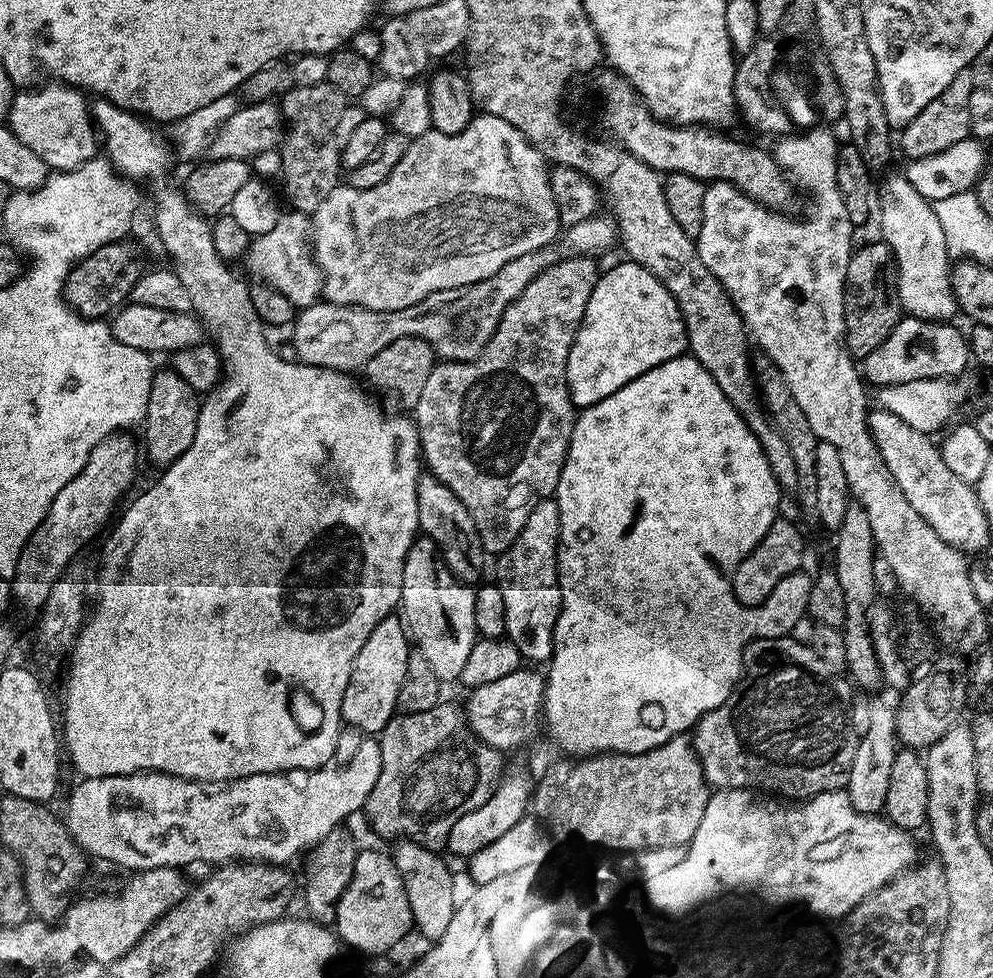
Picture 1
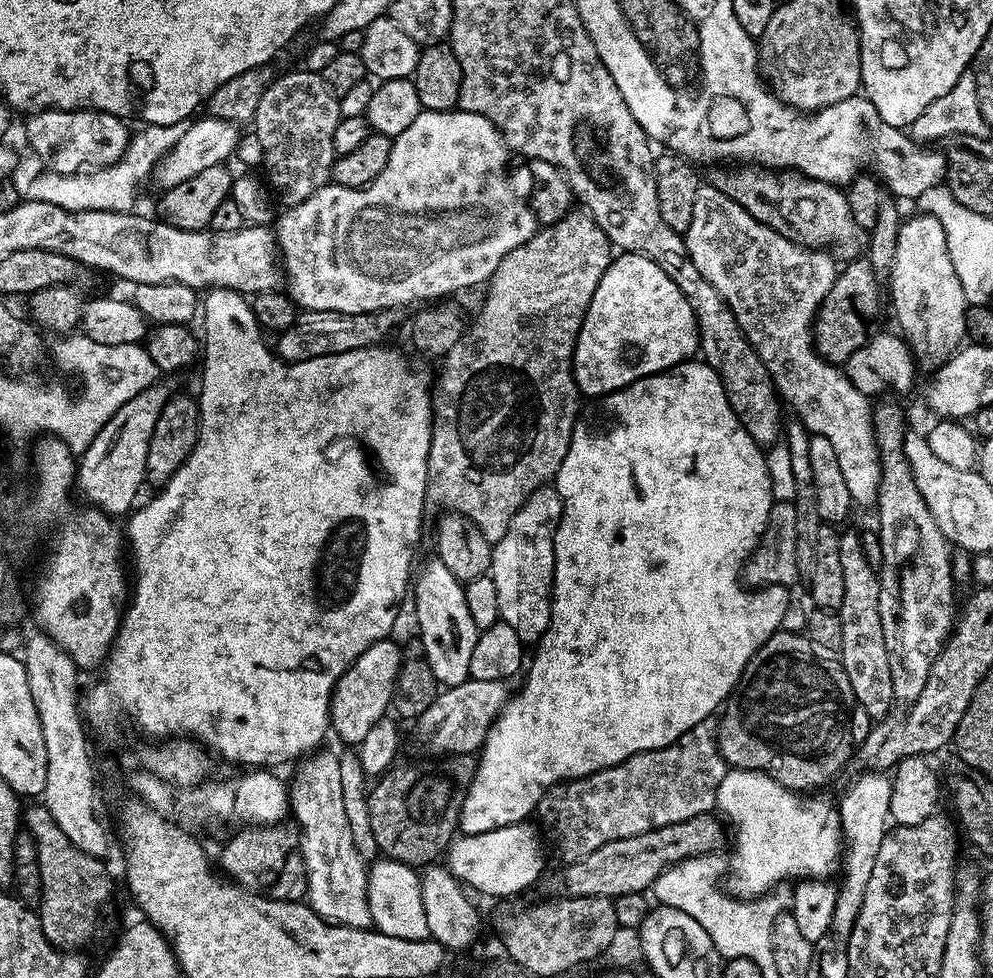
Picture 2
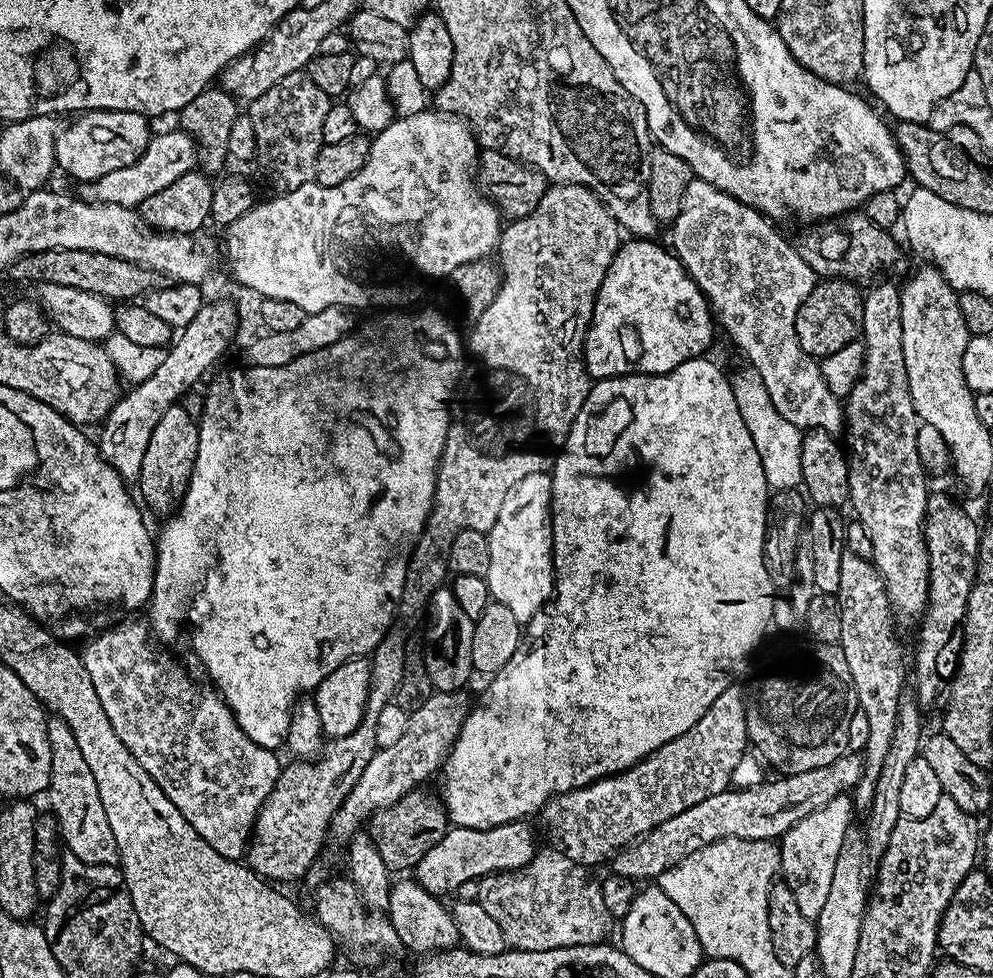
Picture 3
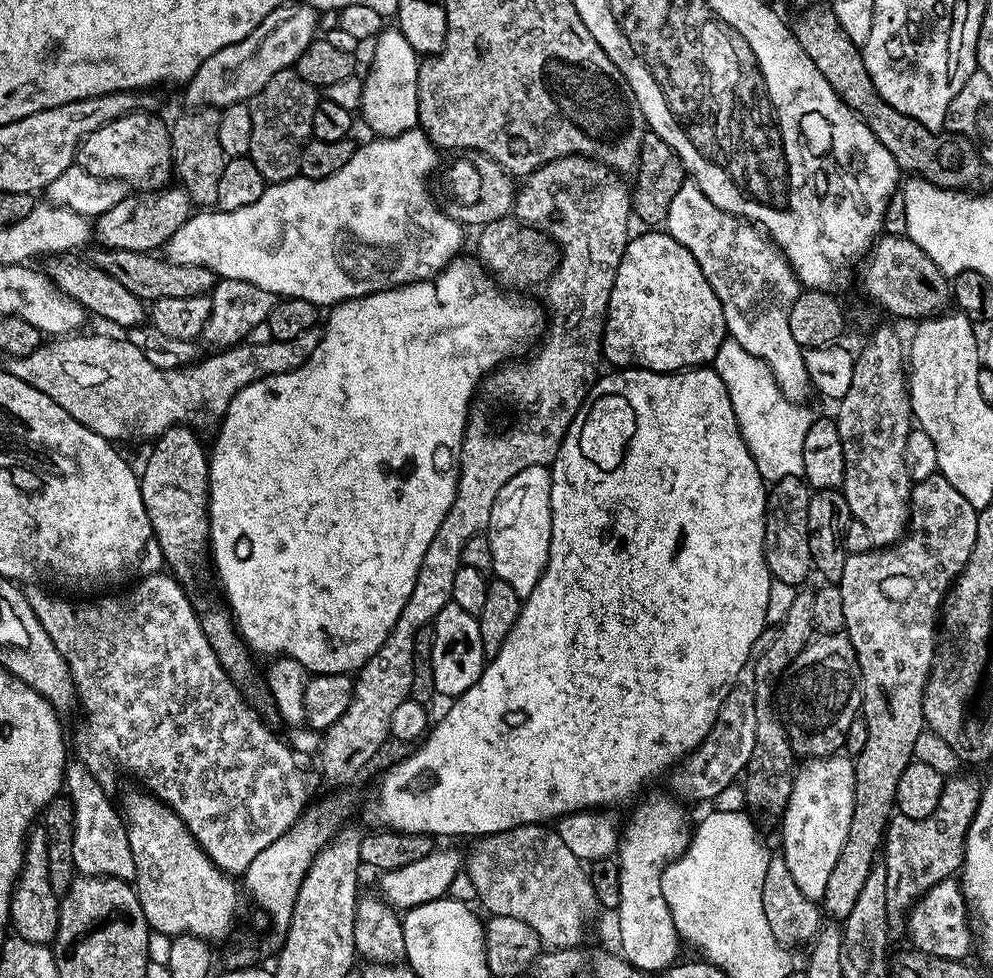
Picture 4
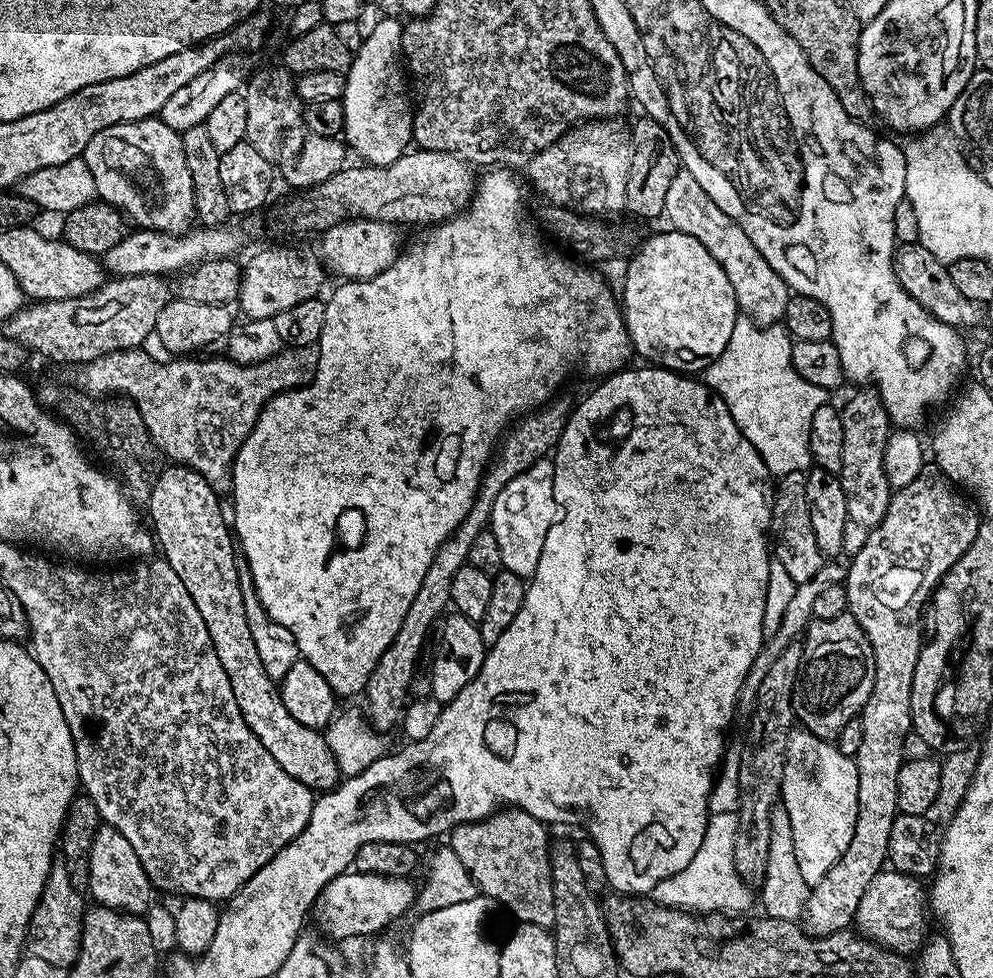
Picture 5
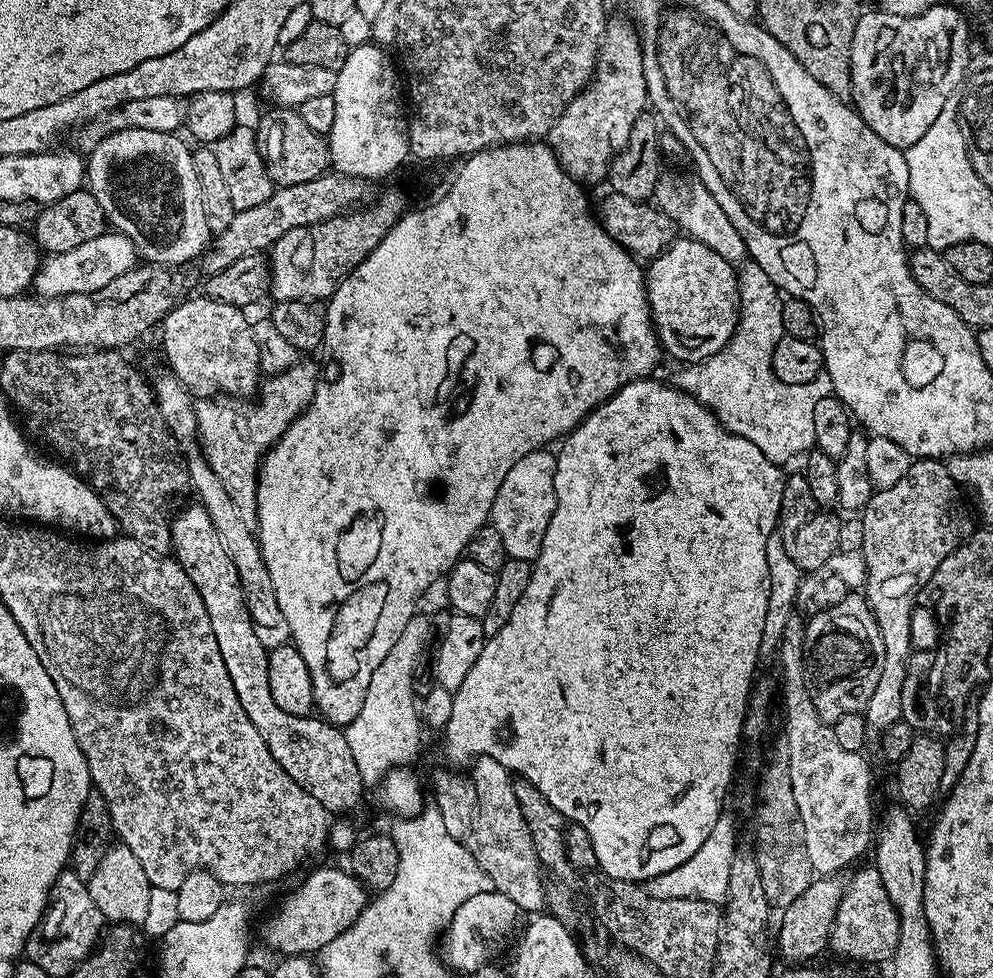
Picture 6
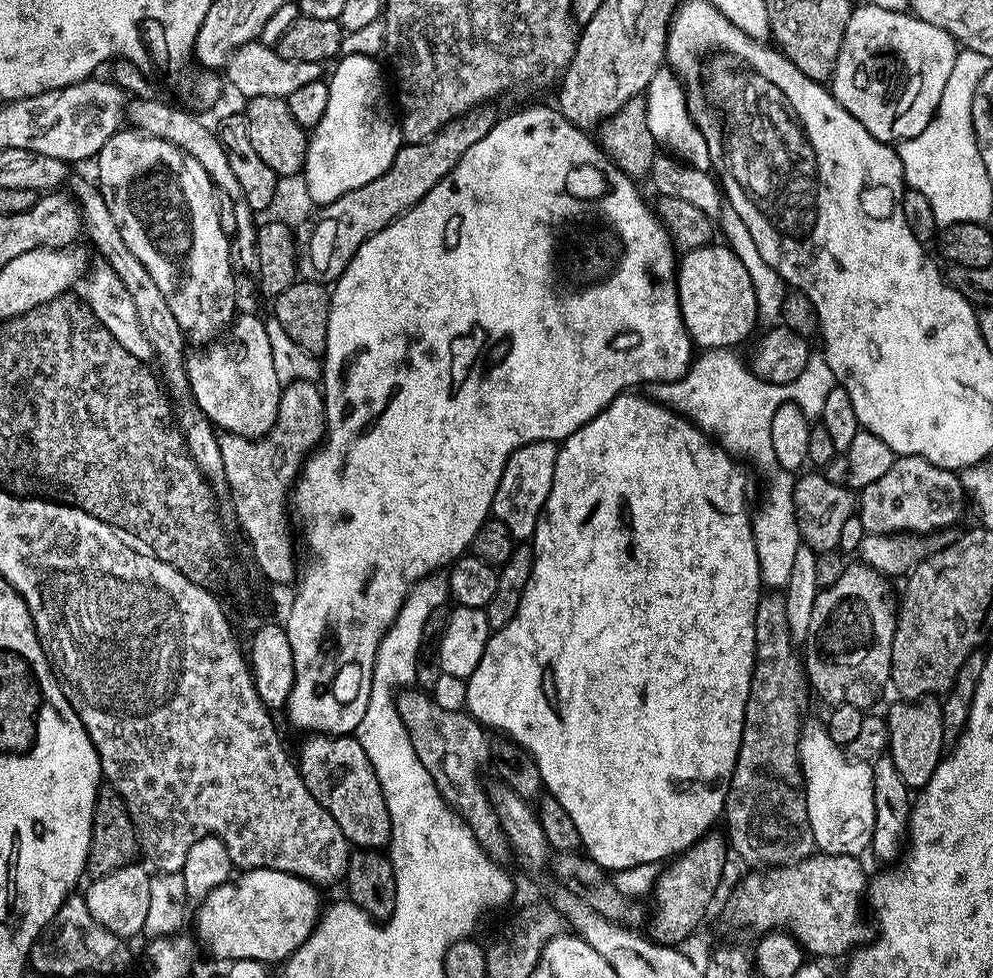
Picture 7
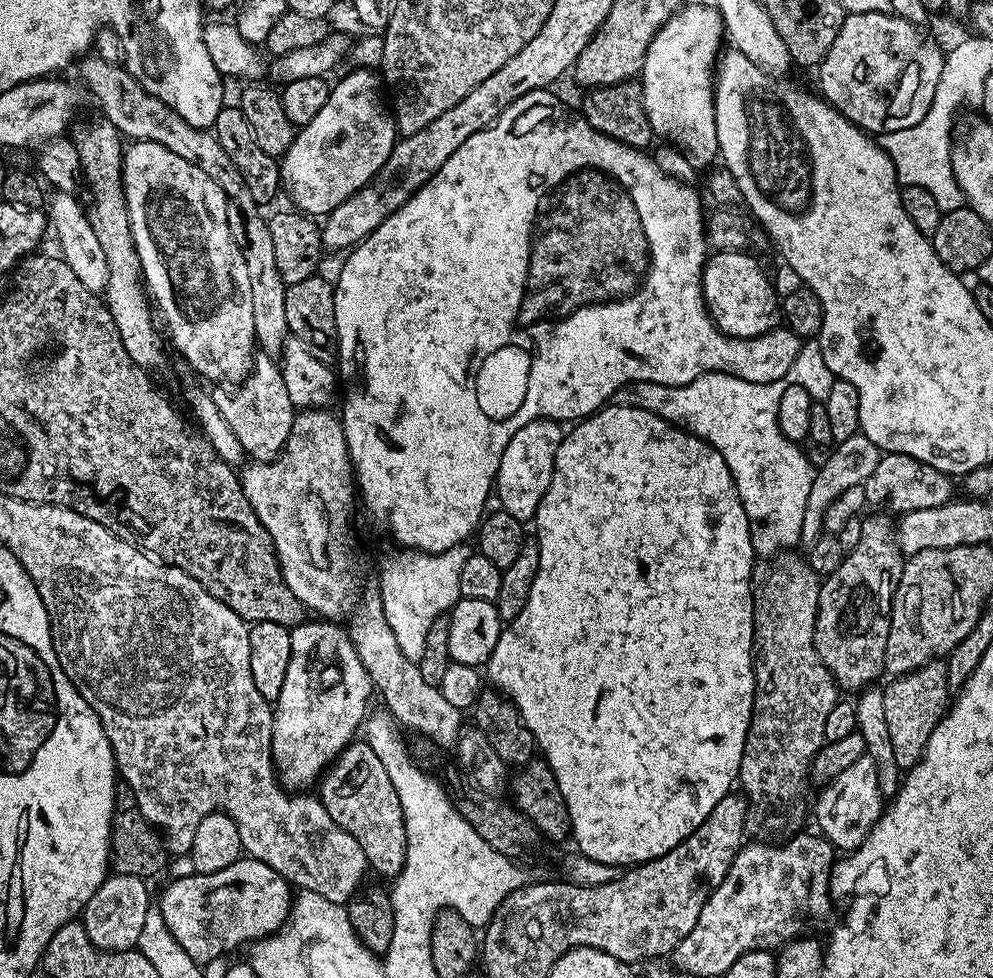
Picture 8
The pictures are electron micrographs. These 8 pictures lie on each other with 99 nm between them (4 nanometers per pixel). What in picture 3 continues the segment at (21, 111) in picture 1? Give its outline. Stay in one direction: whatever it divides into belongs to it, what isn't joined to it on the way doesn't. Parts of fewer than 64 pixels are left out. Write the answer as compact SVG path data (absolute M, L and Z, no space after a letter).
M86 112L75 117L68 129L56 138L56 166L76 182L97 180L110 170L122 170L124 164L135 164L150 139L149 117L137 112Z

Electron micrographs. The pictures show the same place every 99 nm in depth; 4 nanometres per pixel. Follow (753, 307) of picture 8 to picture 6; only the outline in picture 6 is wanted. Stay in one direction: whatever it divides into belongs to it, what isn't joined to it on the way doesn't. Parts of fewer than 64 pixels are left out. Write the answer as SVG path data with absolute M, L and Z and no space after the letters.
M691 238L675 239L660 256L653 259L651 263L647 265L646 291L648 293L648 308L652 311L652 323L656 330L656 337L660 339L661 349L663 349L667 355L669 352L674 359L680 360L676 362L679 362L681 365L696 364L699 360L705 360L714 354L718 354L718 350L722 350L730 342L730 338L734 334L734 330L740 318L740 282L738 279L738 272L734 267L733 261L722 258L722 254L710 250L710 246L706 246L702 242L698 242Z

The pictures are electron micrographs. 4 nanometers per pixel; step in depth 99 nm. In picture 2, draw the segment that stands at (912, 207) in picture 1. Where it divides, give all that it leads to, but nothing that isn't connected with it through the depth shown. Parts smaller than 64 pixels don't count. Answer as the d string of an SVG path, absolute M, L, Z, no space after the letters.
M915 214L903 221L897 236L897 250L894 253L893 266L890 273L892 280L892 312L896 315L899 335L908 341L912 355L921 369L935 370L965 343L966 310L968 299L964 297L962 282L958 282L958 273L954 270L954 262L950 262L950 250L946 246L946 230L942 230L942 222L933 216Z

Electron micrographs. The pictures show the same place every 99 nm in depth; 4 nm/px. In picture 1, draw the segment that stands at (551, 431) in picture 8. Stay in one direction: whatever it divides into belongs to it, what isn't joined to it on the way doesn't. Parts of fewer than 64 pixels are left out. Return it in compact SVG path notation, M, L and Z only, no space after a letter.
M549 498L538 502L538 506L534 506L534 510L530 510L530 518L526 518L526 526L522 526L522 534L518 534L518 538L505 552L499 557L500 560L500 577L498 583L502 590L502 599L506 601L506 636L507 639L514 642L514 646L518 646L521 657L528 662L536 662L532 660L551 661L552 647L554 646L554 630L558 622L558 614L560 613L560 570L556 566L556 555L560 549L560 511L556 505L555 499Z

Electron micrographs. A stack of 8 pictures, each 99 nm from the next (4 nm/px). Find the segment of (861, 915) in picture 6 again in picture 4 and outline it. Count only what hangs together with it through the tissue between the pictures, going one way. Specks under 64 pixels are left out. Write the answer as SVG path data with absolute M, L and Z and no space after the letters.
M949 878L938 882L934 887L921 896L915 904L912 905L907 913L908 919L908 936L911 947L917 948L920 952L925 952L931 956L938 958L946 958L947 960L964 960L967 952L974 948L974 932L970 927L970 913L968 904L964 901L964 891L960 889L959 879Z

